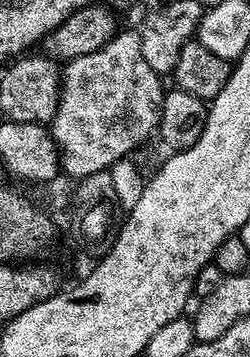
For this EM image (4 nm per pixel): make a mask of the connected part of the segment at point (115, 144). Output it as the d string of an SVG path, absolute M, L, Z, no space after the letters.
M119 31L113 36L102 49L99 51L91 51L91 55L83 55L76 57L74 61L66 61L63 65L63 72L61 74L61 98L57 104L57 110L51 122L51 136L53 144L61 159L61 168L67 174L70 173L73 179L80 179L87 175L95 175L96 173L103 173L113 168L114 163L130 156L129 152L132 149L137 149L149 136L158 132L158 125L160 123L161 105L164 103L167 92L166 86L161 86L163 81L162 74L151 71L151 66L148 65L147 59L143 59L143 47L141 46L140 32L133 31L133 33L125 33Z

